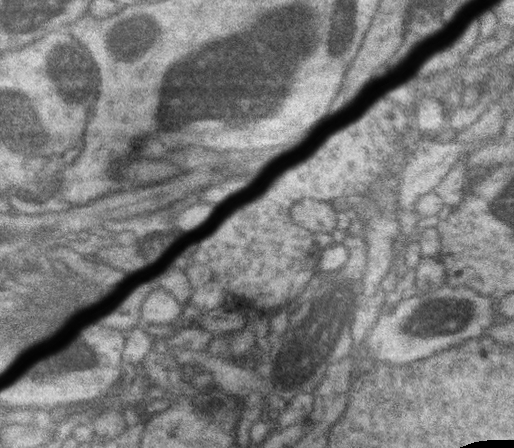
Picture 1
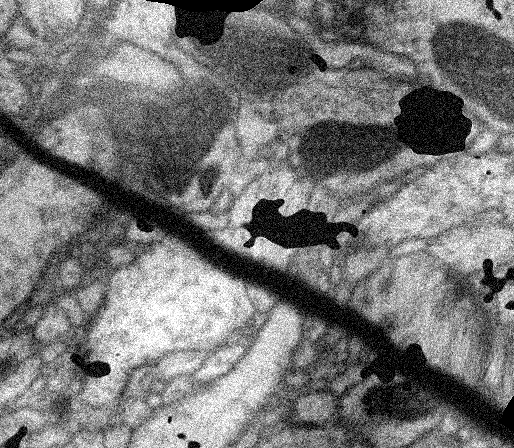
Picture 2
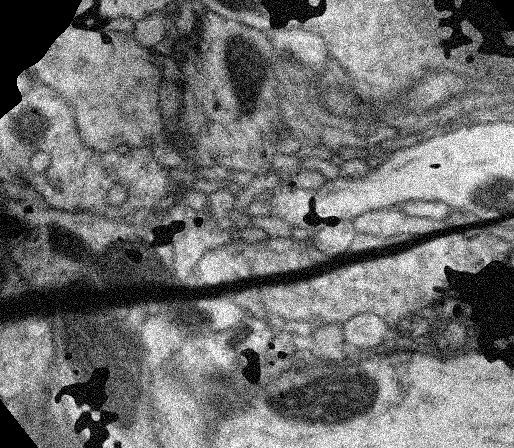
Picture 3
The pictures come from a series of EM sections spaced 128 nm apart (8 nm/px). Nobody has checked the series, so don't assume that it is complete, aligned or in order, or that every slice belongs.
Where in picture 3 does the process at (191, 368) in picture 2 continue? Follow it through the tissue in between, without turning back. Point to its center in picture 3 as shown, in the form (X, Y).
(389, 222)

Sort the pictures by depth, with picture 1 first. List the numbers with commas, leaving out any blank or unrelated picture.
1, 2, 3

